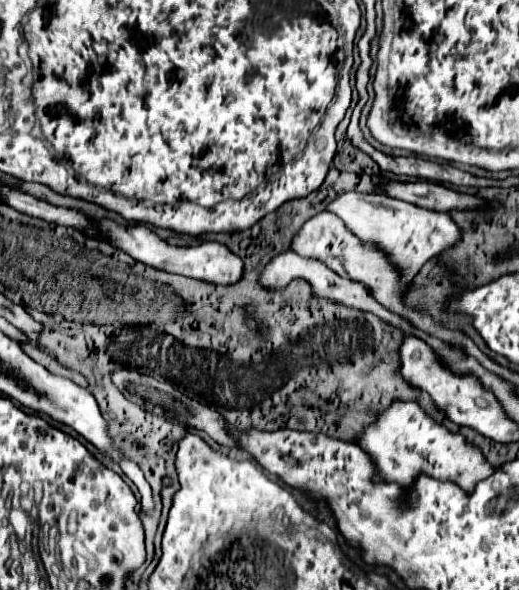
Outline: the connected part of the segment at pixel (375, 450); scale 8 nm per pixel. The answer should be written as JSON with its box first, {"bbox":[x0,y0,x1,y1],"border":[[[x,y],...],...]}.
{"bbox":[359,401,493,491],"border":[[[393,401],[393,405],[379,417],[379,421],[365,429],[363,437],[359,437],[359,445],[375,459],[383,479],[397,481],[401,485],[411,485],[411,477],[427,473],[441,481],[451,479],[463,485],[465,491],[471,491],[475,489],[477,481],[493,473],[493,467],[483,459],[477,447],[469,445],[463,435],[451,433],[427,417],[417,401]]]}

